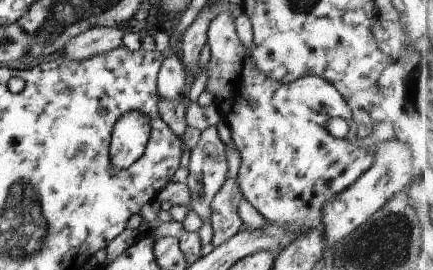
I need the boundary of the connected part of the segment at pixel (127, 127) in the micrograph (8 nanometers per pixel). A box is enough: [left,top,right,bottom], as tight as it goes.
[109,112,150,168]

